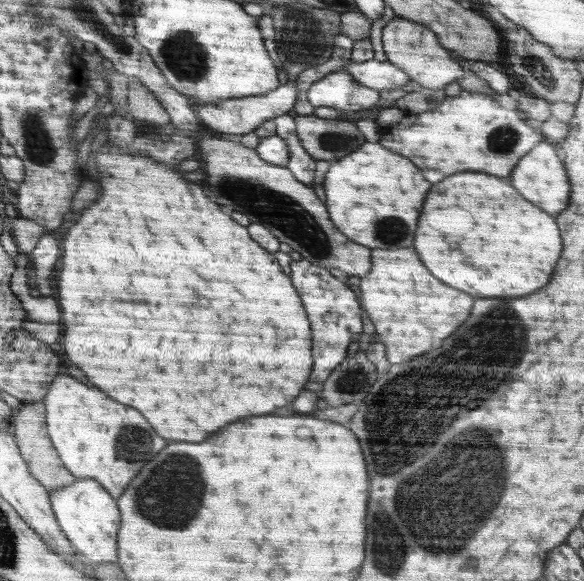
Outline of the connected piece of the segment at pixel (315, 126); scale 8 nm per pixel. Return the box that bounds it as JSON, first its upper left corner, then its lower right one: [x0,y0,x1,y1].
[296,114,366,160]

